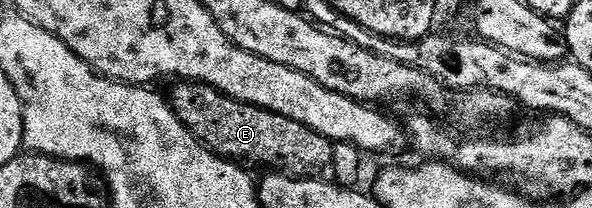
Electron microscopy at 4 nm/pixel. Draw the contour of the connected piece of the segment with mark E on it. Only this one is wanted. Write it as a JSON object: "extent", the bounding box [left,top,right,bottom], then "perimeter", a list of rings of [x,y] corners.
{"extent":[167,80,334,180],"perimeter":[[[194,80],[174,83],[172,88],[173,93],[168,93],[167,99],[179,122],[183,122],[195,139],[221,159],[232,160],[242,166],[258,164],[265,168],[261,170],[283,172],[287,176],[296,176],[298,180],[324,180],[332,173],[334,141],[303,126],[303,122],[239,102]]]}

